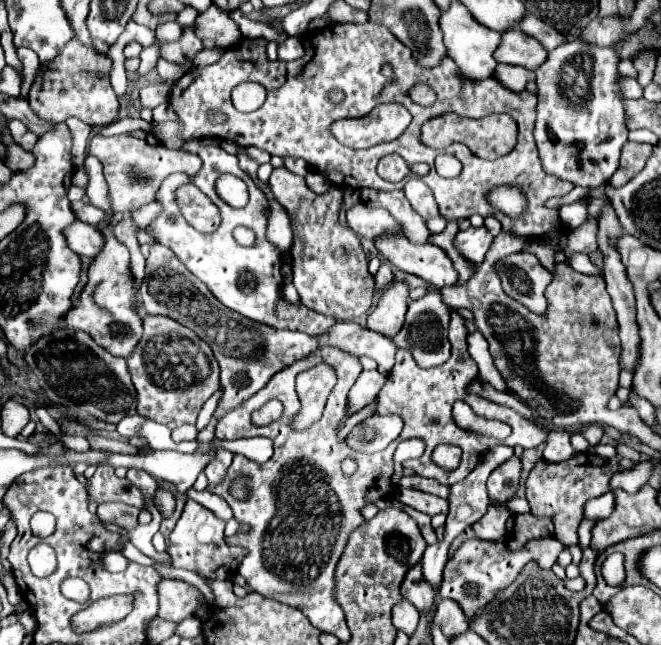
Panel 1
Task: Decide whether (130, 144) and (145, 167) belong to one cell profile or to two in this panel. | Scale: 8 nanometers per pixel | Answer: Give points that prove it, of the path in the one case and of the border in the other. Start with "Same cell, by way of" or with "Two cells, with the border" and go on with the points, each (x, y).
Same cell, by way of (139, 154)

